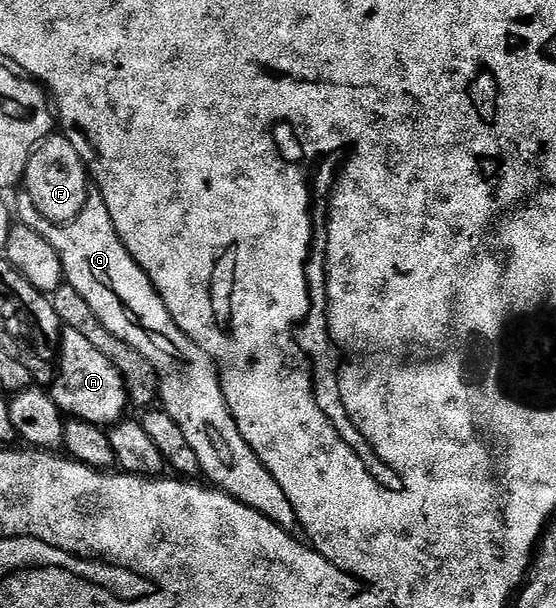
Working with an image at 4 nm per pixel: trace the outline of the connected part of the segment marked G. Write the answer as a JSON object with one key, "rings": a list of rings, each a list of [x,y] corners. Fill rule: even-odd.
{"rings":[[[92,189],[87,196],[84,210],[72,222],[63,225],[47,222],[45,216],[29,201],[23,200],[22,202],[19,206],[20,212],[23,213],[22,225],[41,232],[45,236],[45,240],[49,240],[49,244],[53,244],[53,248],[57,248],[63,264],[66,285],[77,288],[77,292],[81,292],[81,296],[85,296],[85,302],[89,304],[89,308],[93,308],[100,324],[113,336],[125,340],[125,344],[133,347],[155,371],[159,394],[163,397],[162,409],[167,410],[169,416],[173,416],[173,420],[177,420],[181,432],[185,432],[193,452],[197,452],[200,471],[204,475],[207,473],[212,478],[210,481],[218,489],[233,496],[241,504],[261,512],[261,516],[273,520],[278,526],[294,527],[296,520],[293,504],[289,504],[289,496],[285,496],[281,484],[277,484],[277,480],[267,471],[265,464],[253,452],[253,448],[249,448],[245,436],[241,436],[231,415],[229,404],[223,395],[223,384],[215,362],[196,342],[189,340],[185,336],[185,332],[181,332],[181,328],[173,320],[169,308],[165,308],[161,296],[156,292],[155,285],[149,280],[147,273],[133,260],[133,256],[125,248],[121,236],[117,236],[117,228],[113,228],[109,208],[105,208],[105,200],[101,196],[101,192]]]}

